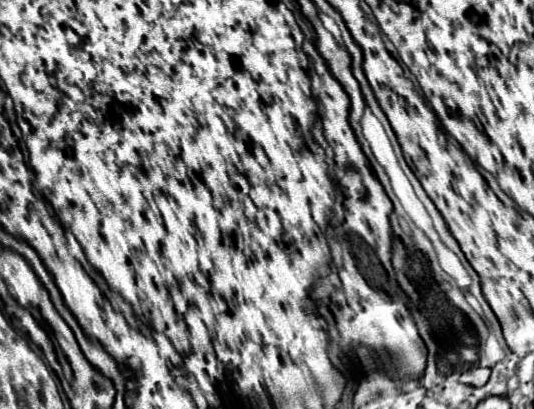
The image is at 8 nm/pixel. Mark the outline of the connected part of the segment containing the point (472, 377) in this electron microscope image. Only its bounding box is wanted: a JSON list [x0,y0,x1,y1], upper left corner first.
[459,366,491,388]

